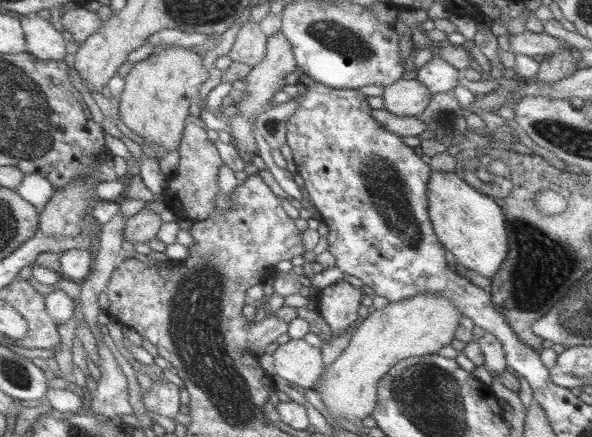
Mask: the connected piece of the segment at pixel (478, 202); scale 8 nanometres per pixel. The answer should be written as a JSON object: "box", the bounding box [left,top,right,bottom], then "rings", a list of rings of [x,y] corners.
{"box":[427,171,508,278],"rings":[[[431,171],[427,196],[429,218],[445,250],[450,251],[466,270],[485,278],[493,277],[508,256],[508,225],[502,208],[454,172]]]}

